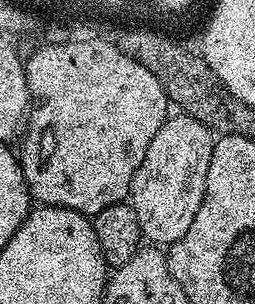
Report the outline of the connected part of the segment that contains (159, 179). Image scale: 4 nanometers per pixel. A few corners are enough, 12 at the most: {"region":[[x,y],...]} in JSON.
{"region":[[171,115],[128,197],[154,246],[188,234],[215,133]]}

